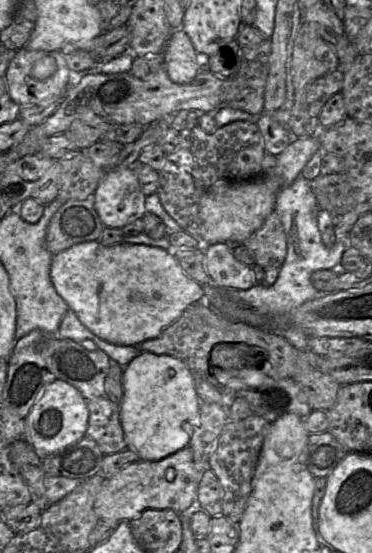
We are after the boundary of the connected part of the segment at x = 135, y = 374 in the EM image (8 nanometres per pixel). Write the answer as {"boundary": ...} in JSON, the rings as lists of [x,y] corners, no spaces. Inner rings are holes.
{"boundary":[[[140,352],[123,368],[122,387],[120,422],[127,448],[136,453],[141,461],[158,461],[189,446],[192,428],[188,422],[198,419],[201,403],[195,389],[193,373],[183,361],[166,354]],[[169,369],[175,371],[173,376],[169,375]]]}

